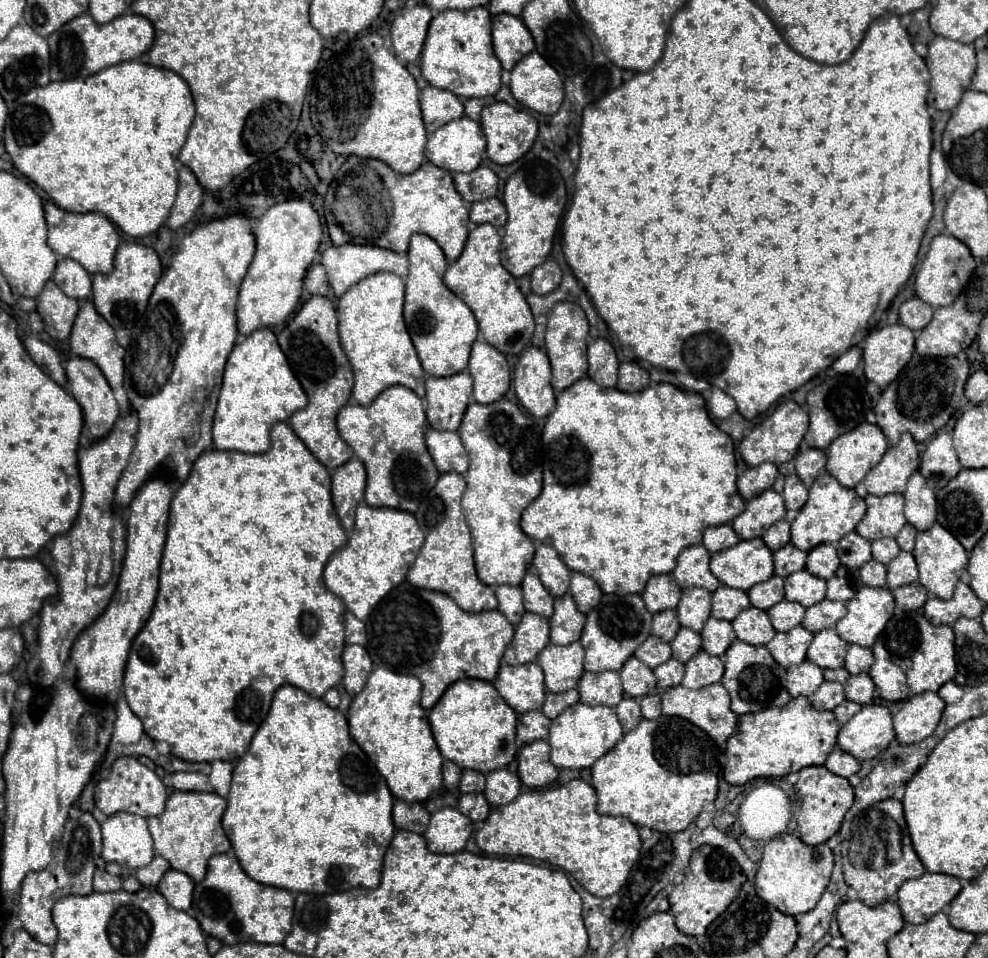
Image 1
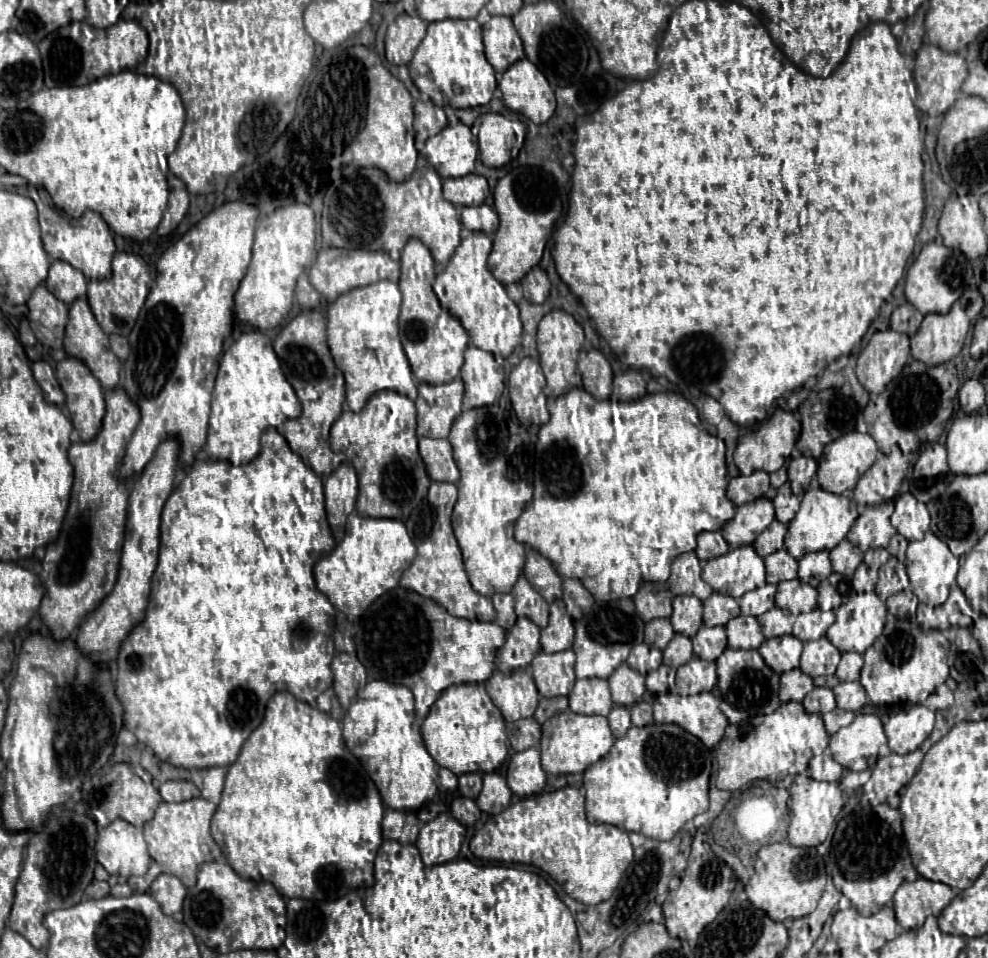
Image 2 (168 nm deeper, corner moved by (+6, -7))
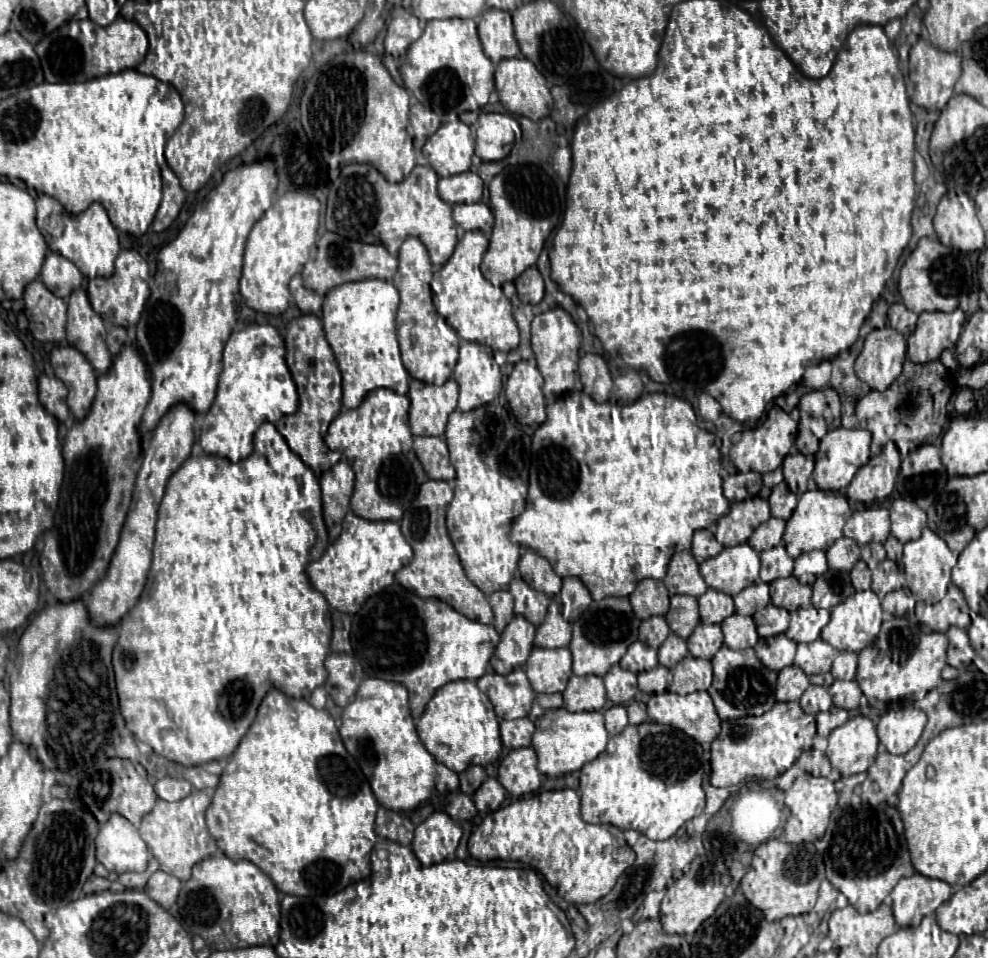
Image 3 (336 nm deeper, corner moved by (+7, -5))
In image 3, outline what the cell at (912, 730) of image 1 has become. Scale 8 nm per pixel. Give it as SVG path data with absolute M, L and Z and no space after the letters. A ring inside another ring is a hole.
M904 707L898 711L888 711L878 721L880 743L892 753L908 753L920 739L926 727L926 713L918 707Z

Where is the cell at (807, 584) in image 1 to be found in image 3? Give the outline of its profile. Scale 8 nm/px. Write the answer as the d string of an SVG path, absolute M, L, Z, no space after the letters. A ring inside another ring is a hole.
M796 577L776 579L770 583L770 597L772 597L772 605L784 607L786 611L792 613L800 607L810 607L812 587L802 585Z

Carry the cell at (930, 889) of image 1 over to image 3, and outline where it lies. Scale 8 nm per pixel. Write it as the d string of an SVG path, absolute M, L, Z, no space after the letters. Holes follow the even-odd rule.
M920 873L904 877L892 889L894 919L898 927L918 927L924 915L932 915L944 901L950 899L952 887L940 879L930 879Z

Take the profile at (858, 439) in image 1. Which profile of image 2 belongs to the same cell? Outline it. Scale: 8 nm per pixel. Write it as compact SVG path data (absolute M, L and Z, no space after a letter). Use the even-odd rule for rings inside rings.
M851 431L825 445L819 457L819 485L831 493L843 493L857 485L857 479L875 463L877 445L871 435Z

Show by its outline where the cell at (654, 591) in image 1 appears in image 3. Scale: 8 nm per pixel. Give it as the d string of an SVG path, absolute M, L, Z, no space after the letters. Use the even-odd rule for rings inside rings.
M642 579L636 585L636 591L630 595L634 615L638 619L648 619L652 615L666 615L670 609L668 589L662 581Z

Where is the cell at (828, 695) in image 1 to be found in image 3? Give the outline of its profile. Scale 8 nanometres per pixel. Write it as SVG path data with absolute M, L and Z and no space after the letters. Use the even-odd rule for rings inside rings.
M810 685L802 699L800 699L800 705L804 711L808 711L810 715L816 715L820 711L828 711L832 707L832 697L828 693L826 687L820 687L820 685Z

